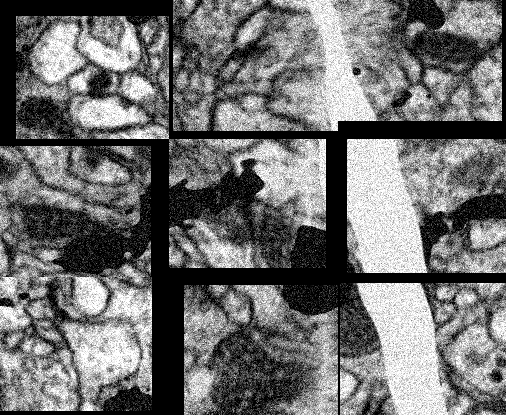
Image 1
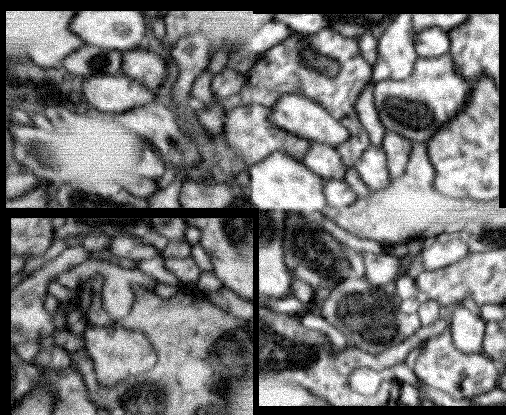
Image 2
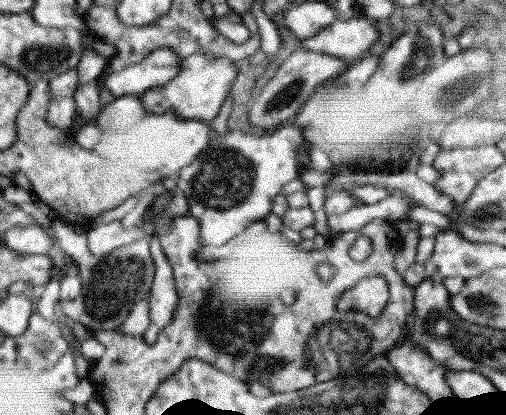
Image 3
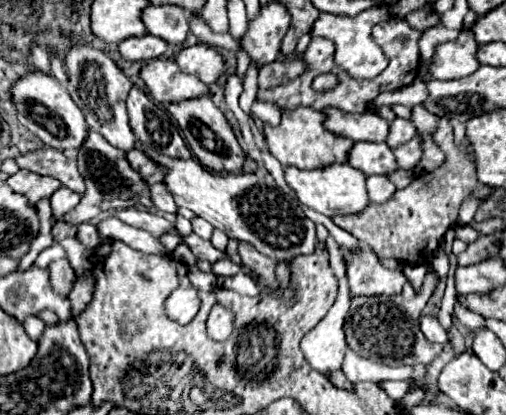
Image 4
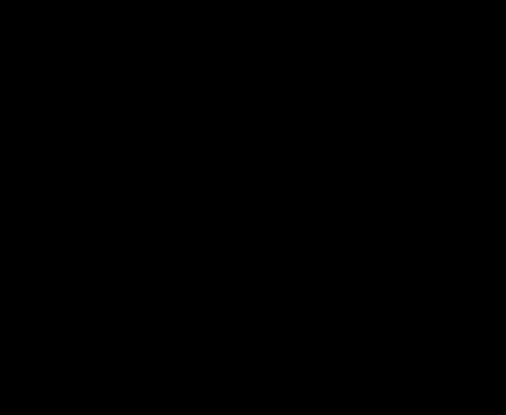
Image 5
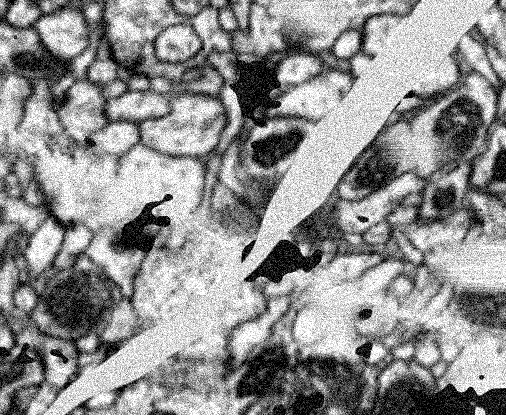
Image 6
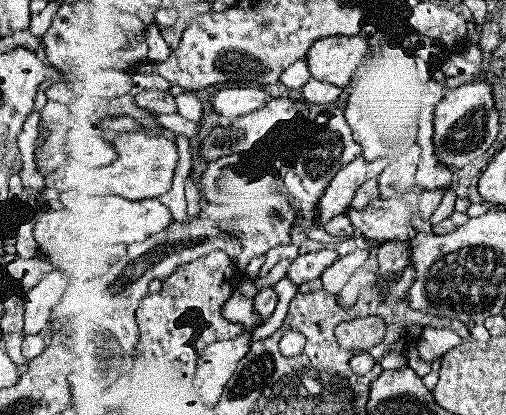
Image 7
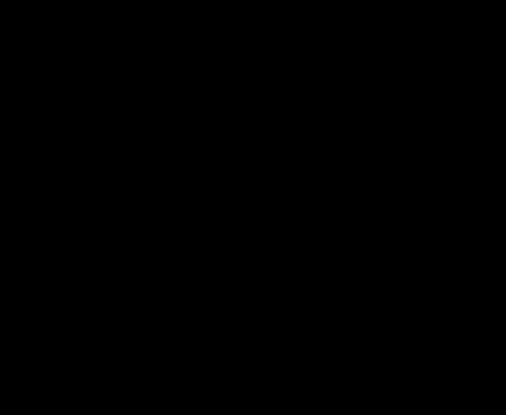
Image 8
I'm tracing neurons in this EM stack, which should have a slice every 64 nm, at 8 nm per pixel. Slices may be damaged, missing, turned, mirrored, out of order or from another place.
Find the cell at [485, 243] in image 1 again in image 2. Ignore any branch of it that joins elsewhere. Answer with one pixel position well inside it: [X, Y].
[439, 255]

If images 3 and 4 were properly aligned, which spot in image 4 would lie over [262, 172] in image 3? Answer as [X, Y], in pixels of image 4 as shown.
[229, 207]

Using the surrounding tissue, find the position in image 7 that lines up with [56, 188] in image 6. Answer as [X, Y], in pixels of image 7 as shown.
[49, 241]

